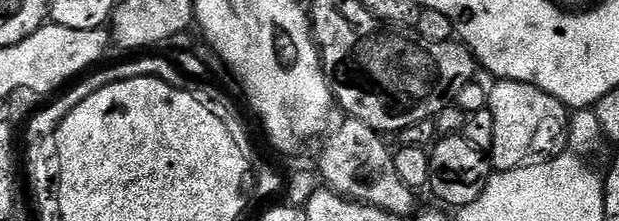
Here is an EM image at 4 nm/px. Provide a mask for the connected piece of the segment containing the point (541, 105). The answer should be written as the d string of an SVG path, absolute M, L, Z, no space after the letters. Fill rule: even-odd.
M498 80L493 84L495 86L491 85L488 90L488 115L490 114L491 120L494 121L494 139L490 142L488 158L493 169L498 172L515 170L521 166L535 166L555 157L560 150L558 145L561 142L563 145L568 134L567 107L563 106L560 100L556 100L556 96L552 96L532 84L505 80Z

